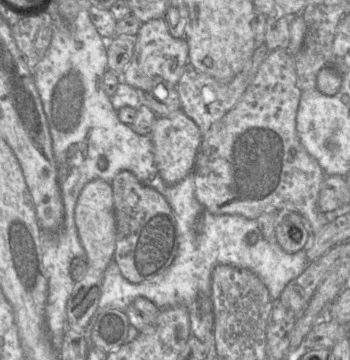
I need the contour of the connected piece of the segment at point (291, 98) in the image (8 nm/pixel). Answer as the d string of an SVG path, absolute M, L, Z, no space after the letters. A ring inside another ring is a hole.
M288 49L270 51L238 103L202 137L192 175L195 197L206 211L256 220L265 211L288 209L298 212L306 220L311 234L328 223L328 218L318 207L319 192L326 175L318 161L303 147L296 131L301 93L291 53Z

